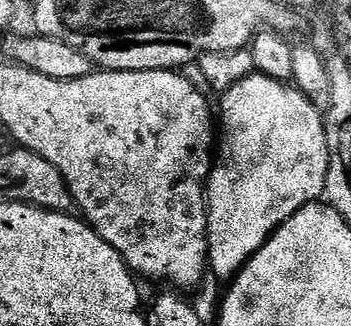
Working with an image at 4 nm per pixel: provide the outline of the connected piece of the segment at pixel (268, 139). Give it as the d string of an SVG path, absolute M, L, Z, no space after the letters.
M255 73L221 92L220 99L220 142L206 183L206 254L213 278L230 281L288 217L325 196L330 154L323 112L289 82Z

